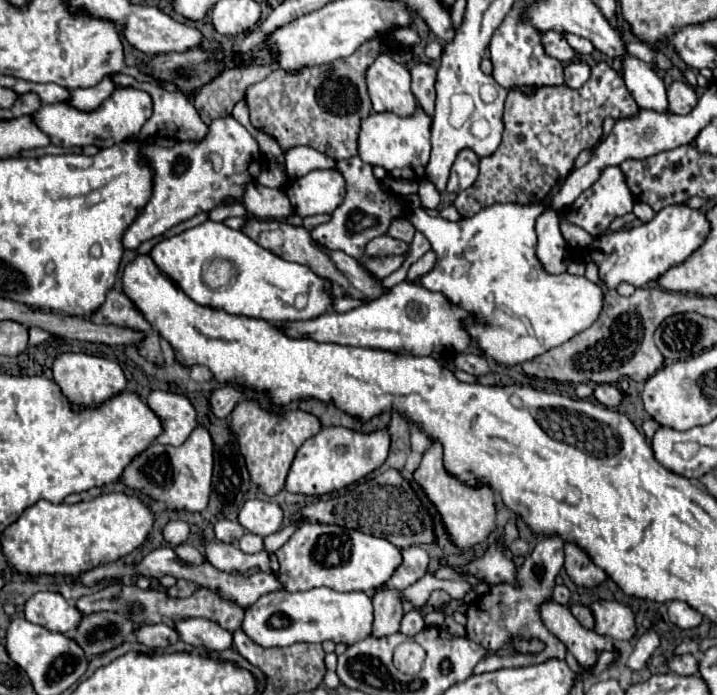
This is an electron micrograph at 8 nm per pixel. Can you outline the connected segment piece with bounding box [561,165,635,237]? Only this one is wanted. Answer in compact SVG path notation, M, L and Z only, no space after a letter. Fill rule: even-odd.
M613 165L613 167L605 167L601 171L599 179L587 191L583 191L569 207L565 207L561 211L561 217L565 221L585 229L589 235L599 237L599 235L603 235L609 229L609 225L611 225L611 221L615 217L621 217L621 215L629 213L633 209L633 205L635 205L635 197L633 197L633 193L627 187L625 175L623 175L623 171L617 165Z

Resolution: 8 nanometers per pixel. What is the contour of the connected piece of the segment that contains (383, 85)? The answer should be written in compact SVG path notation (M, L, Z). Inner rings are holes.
M391 53L377 55L373 65L365 73L365 83L367 83L367 91L369 91L369 97L371 97L375 111L393 111L393 113L399 113L403 117L407 117L415 111L417 101L415 101L415 95L411 93L409 69L403 63L395 61Z

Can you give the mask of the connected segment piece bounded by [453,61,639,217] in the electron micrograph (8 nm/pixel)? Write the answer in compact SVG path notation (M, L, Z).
M599 61L593 67L591 79L581 89L571 89L565 83L535 87L531 93L521 93L511 89L505 101L503 141L493 155L479 159L479 175L475 183L457 195L453 205L457 207L461 217L471 217L483 207L489 207L493 203L519 203L519 205L541 203L549 195L549 191L569 175L569 171L573 169L573 161L581 153L581 149L595 149L601 143L603 121L607 117L613 117L615 121L619 121L619 119L637 115L637 111L639 107L635 99L631 97L627 87L623 87L621 71L613 69L605 61Z

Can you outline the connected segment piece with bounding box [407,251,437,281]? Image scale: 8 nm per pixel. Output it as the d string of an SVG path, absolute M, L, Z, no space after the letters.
M427 251L417 263L413 263L407 271L407 281L417 281L421 275L429 273L433 267L435 267L435 253L433 251Z

